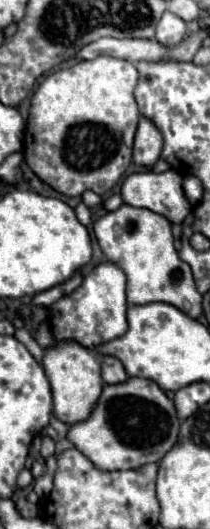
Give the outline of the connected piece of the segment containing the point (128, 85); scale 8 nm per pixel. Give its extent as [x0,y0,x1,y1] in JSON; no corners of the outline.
[25,56,139,196]

